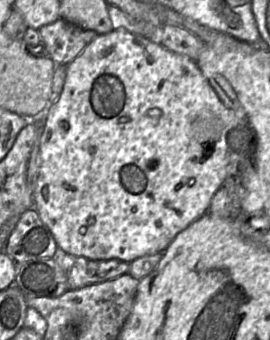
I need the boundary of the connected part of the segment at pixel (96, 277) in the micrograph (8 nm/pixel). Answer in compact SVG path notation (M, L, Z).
M59 250L54 259L67 276L69 290L118 278L130 269L130 263L118 259L91 260Z

